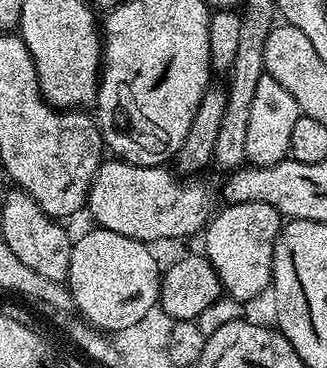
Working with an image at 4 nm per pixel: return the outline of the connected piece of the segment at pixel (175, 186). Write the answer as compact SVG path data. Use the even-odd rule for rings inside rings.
M108 158L101 163L97 170L92 185L88 191L88 202L86 212L96 219L99 227L110 230L114 234L122 234L126 238L134 238L145 242L152 240L176 240L179 236L192 236L201 231L210 218L212 208L212 196L208 188L196 178L181 178L175 171L167 172L169 169L164 166L147 168L137 164L127 164L119 158Z

